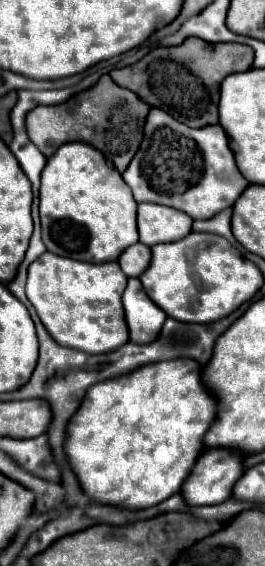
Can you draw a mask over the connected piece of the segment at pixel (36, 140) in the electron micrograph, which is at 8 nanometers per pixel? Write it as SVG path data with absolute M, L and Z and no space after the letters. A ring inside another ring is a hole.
M102 75L94 87L70 97L66 103L50 107L40 105L32 109L26 115L26 131L30 141L44 153L44 157L52 157L54 151L64 143L82 141L102 151L104 157L110 159L120 173L124 173L140 147L142 127L148 111L150 107L140 101L138 95L112 83L110 75Z

